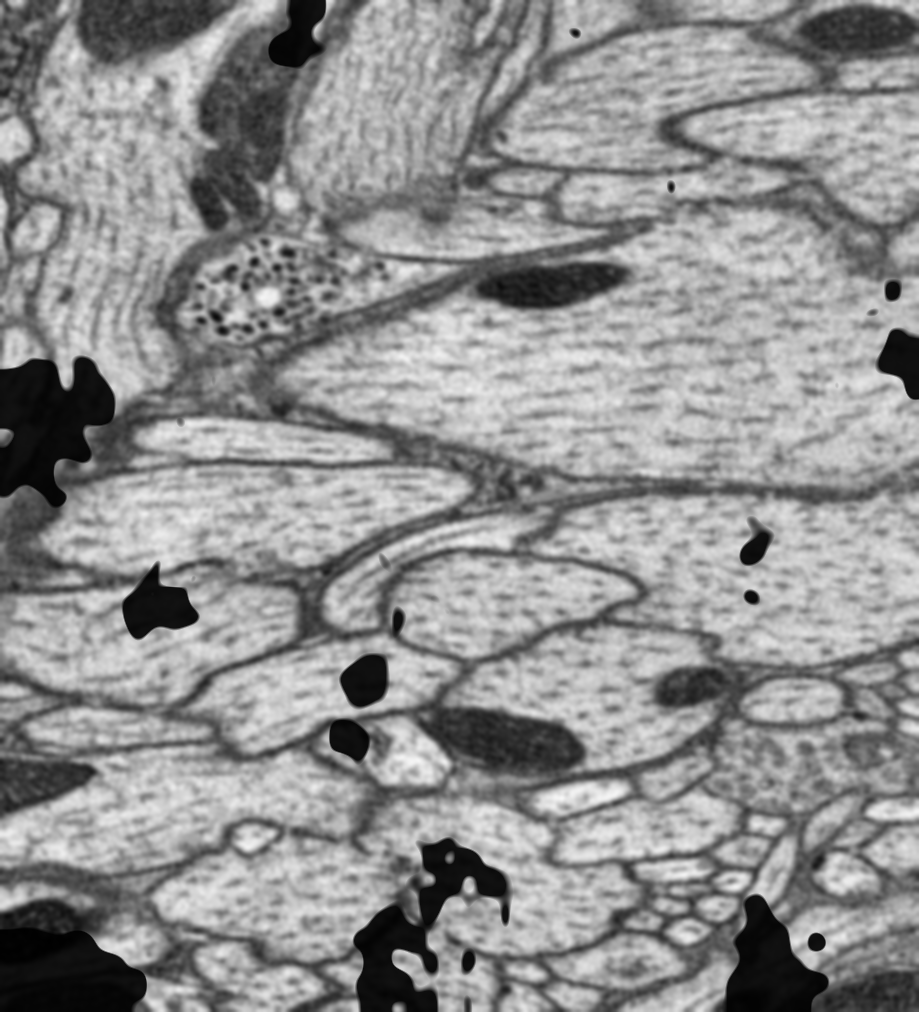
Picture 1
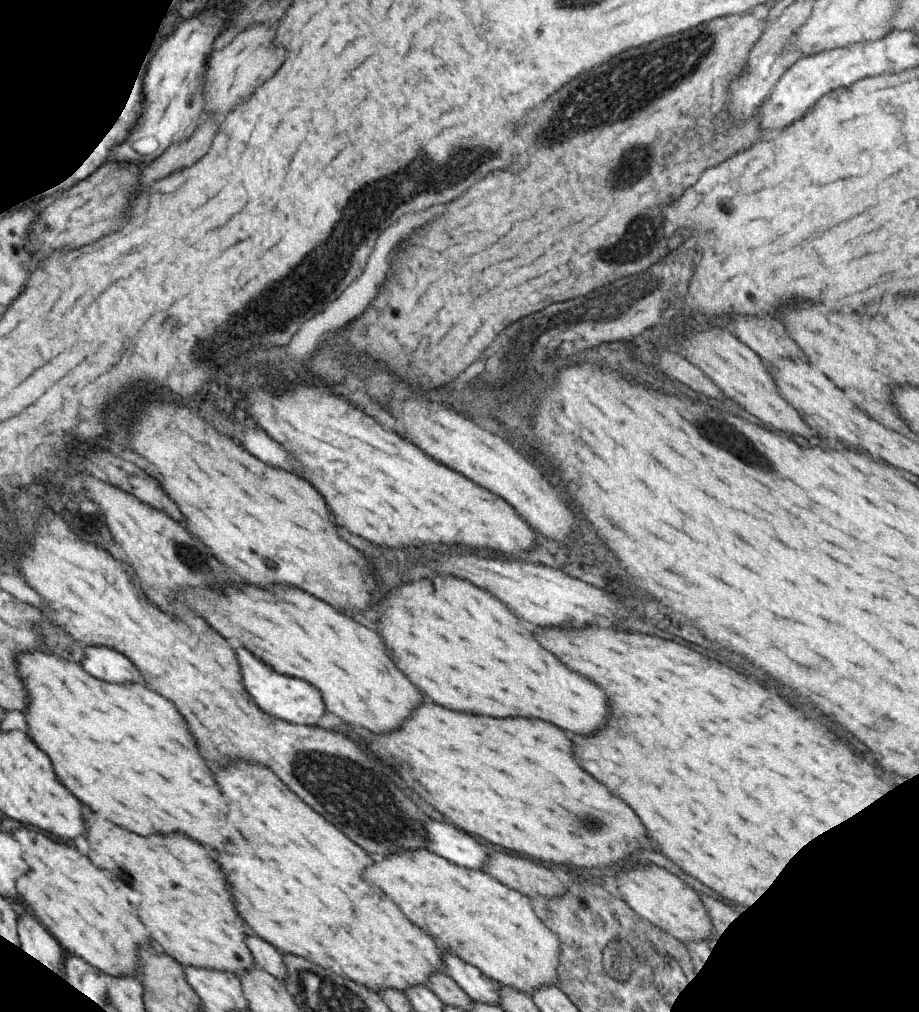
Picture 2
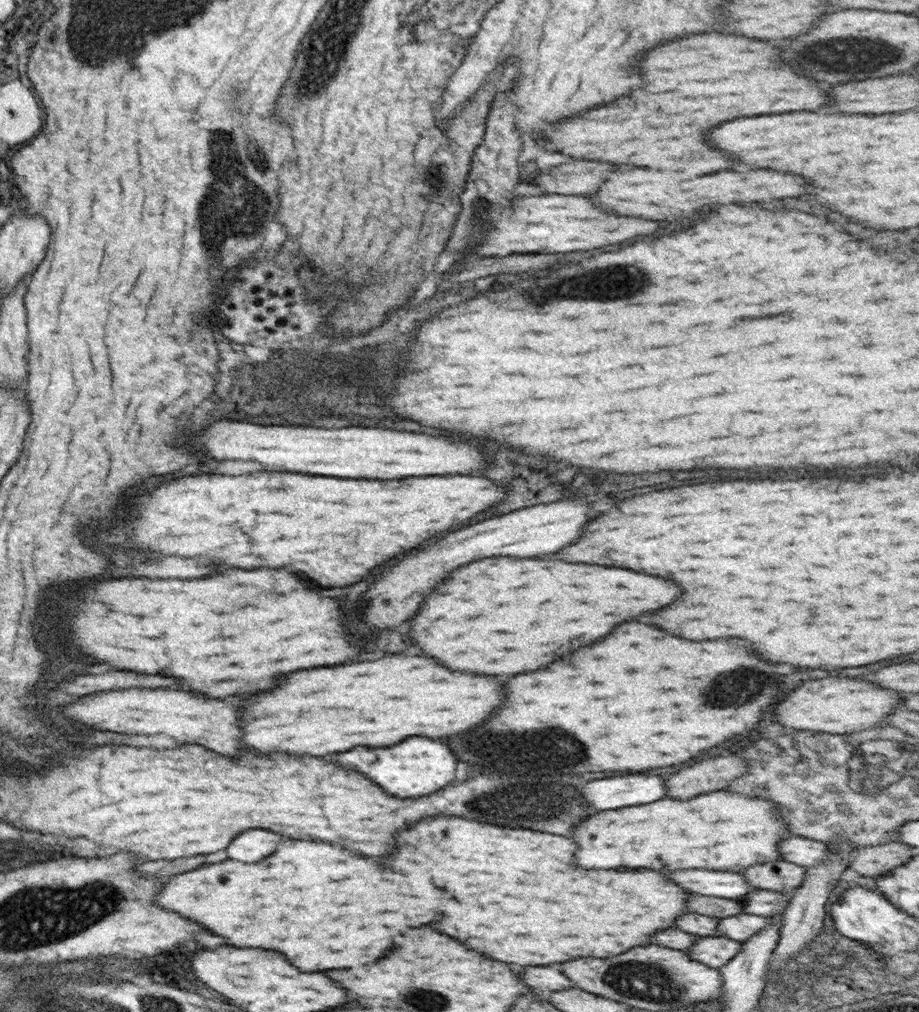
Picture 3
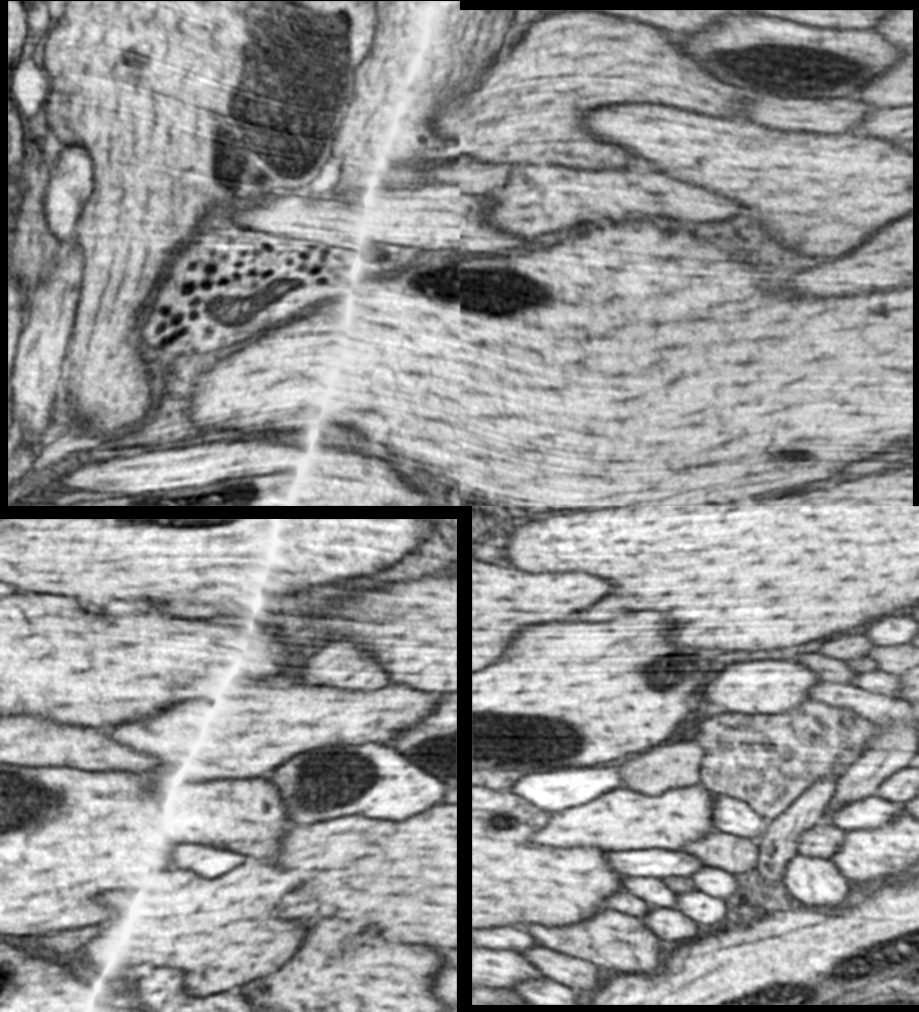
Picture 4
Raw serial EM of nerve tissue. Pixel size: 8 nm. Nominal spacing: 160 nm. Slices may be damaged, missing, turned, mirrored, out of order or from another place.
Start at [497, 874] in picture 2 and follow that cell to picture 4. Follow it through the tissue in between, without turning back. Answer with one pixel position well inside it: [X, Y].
[668, 767]

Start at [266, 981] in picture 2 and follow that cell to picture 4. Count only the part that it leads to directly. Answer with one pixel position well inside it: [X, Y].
[572, 973]

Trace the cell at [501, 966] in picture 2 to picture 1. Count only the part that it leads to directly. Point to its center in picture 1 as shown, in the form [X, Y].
[694, 822]

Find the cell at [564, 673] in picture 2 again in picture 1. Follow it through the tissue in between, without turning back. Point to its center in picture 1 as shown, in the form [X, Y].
[464, 604]

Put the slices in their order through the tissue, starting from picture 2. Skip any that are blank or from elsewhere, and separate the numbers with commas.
2, 3, 1, 4

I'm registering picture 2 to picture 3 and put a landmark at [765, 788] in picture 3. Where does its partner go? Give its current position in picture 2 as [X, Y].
[538, 904]

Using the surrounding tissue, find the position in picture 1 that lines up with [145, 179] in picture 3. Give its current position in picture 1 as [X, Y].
[147, 195]

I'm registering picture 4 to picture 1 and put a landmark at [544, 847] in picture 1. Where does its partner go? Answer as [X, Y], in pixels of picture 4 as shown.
[565, 830]

